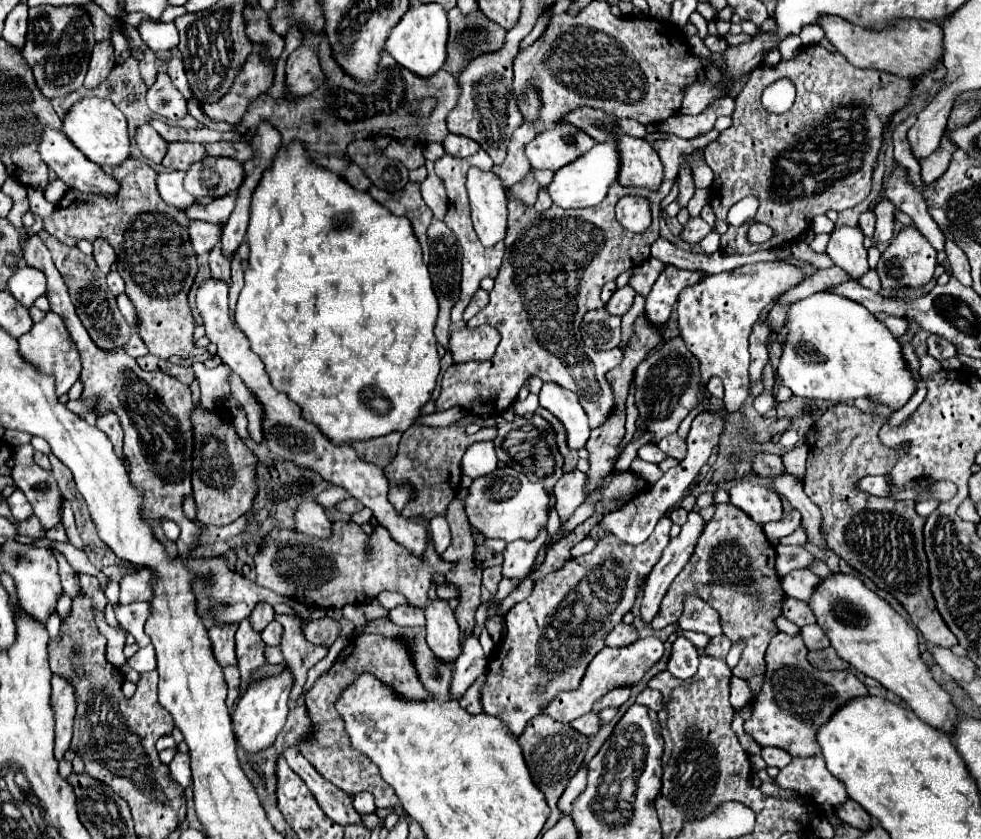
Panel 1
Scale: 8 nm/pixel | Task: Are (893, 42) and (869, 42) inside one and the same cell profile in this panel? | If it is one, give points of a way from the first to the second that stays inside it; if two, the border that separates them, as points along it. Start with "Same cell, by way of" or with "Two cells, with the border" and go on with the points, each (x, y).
Same cell, by way of (881, 40)

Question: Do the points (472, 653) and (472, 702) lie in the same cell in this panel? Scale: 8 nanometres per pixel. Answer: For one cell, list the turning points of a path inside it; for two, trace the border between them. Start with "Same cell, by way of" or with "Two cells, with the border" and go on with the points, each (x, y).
Two cells, with the border (460, 700), (464, 698), (467, 689), (469, 689), (469, 687), (471, 687), (471, 685), (473, 685), (473, 683), (483, 674), (483, 671), (487, 669)

